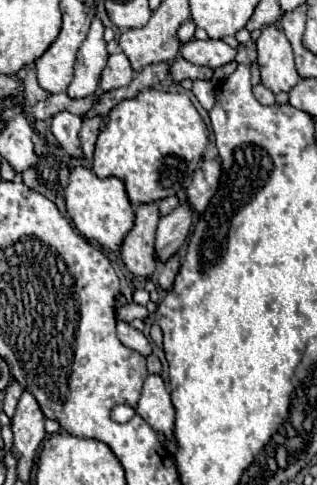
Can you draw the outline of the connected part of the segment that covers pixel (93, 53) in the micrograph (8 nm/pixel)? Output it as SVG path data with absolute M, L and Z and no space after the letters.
M100 18L92 20L92 26L86 34L86 40L82 42L76 58L76 74L72 84L68 86L70 98L82 98L90 96L98 88L100 72L106 66L106 42L104 42L104 26Z

